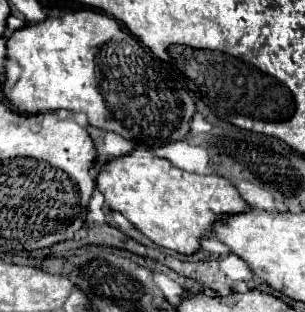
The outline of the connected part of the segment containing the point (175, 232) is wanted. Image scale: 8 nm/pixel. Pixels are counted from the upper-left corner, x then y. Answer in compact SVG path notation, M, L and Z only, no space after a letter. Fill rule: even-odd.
M134 147L130 153L122 157L112 157L96 177L96 191L106 197L110 209L120 211L132 225L136 225L148 239L152 239L160 247L174 249L178 253L194 253L200 247L200 239L210 233L210 225L226 215L236 215L246 211L246 201L240 199L236 187L218 175L198 175L188 173L174 167L168 159L156 157L146 147Z

